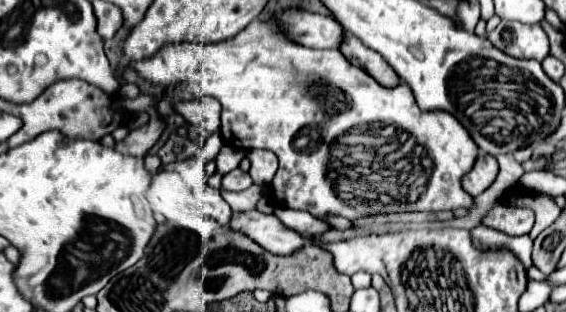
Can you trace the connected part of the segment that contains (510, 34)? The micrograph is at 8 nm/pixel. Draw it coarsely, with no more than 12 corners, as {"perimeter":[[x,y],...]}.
{"perimeter":[[500,22],[486,38],[518,60],[542,62],[548,36],[540,24]]}

